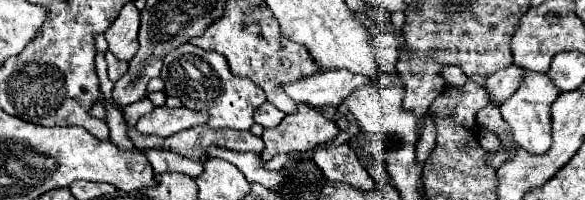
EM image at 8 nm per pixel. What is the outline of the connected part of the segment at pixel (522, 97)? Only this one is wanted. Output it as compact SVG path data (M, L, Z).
M525 72L525 78L517 88L517 92L499 106L503 120L513 130L515 142L523 150L531 154L545 154L551 148L551 104L555 102L557 96L559 96L559 90L553 86L547 74Z

